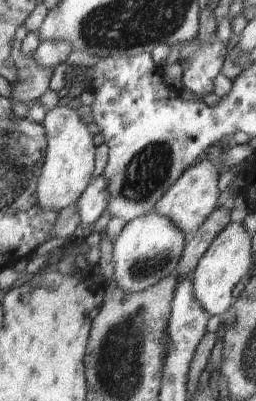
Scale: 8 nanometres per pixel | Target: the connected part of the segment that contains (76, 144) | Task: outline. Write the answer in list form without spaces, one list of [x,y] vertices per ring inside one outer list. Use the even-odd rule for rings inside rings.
[[[56,106],[52,111],[47,112],[42,125],[46,130],[46,155],[43,157],[44,163],[38,180],[36,201],[40,211],[59,213],[67,207],[73,206],[79,200],[83,191],[91,184],[96,159],[96,147],[87,125],[81,121],[77,111],[70,109],[68,106]]]

